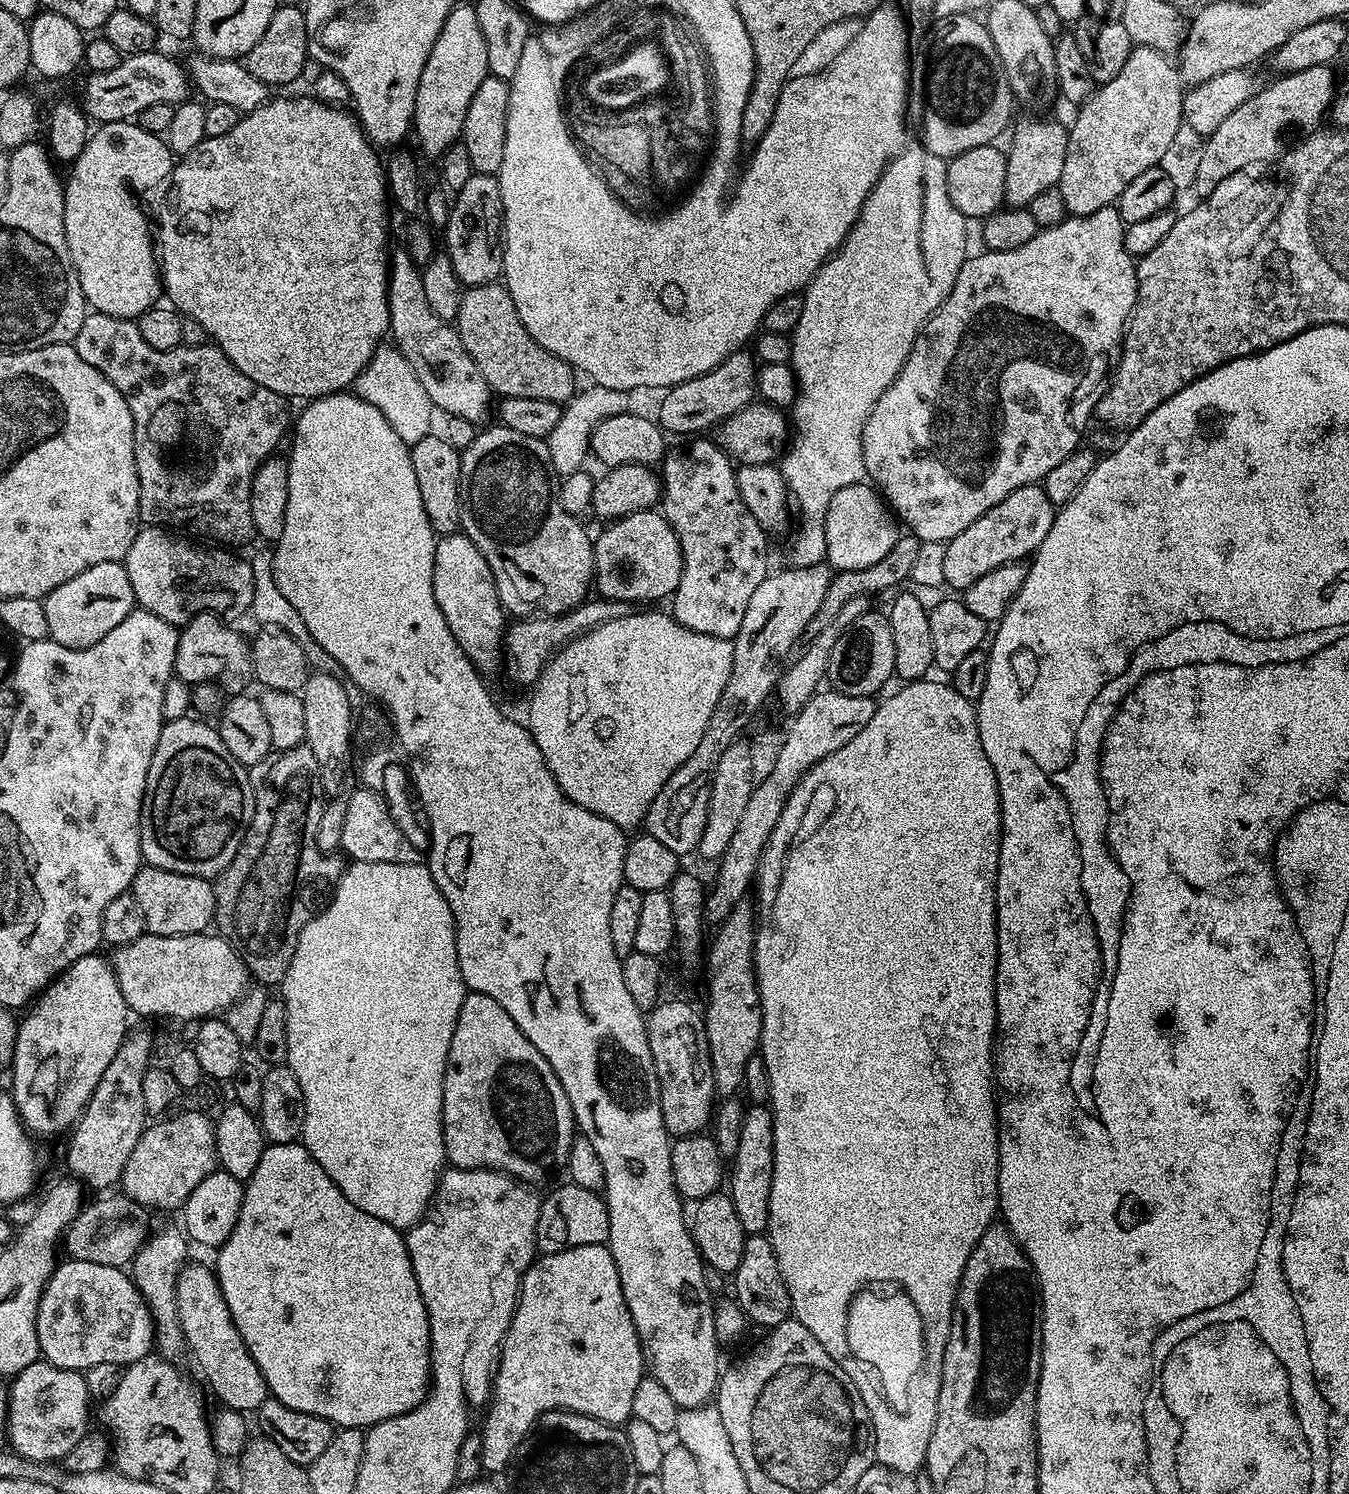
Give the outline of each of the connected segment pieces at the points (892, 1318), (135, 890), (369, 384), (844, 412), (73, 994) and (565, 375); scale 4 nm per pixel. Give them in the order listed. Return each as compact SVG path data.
M860 1297L853 1305L851 1324L846 1329L851 1355L871 1360L882 1376L896 1376L896 1380L884 1380L884 1384L888 1384L886 1396L892 1396L892 1388L896 1388L896 1392L900 1392L900 1400L904 1400L908 1377L912 1376L920 1361L920 1337L923 1335L922 1318L904 1297L895 1297L893 1300Z
M141 867L130 889L142 910L144 927L153 936L185 936L202 932L213 923L216 914L213 881L202 876L178 874L170 870Z
M395 346L377 348L370 362L358 374L354 392L378 410L382 410L386 422L394 426L394 434L398 434L398 438L402 438L404 444L409 446L417 444L429 435L432 403L422 382L418 382L418 374L414 374L410 362L406 362L399 348Z
M905 146L893 156L892 161L884 168L880 180L872 187L872 192L866 198L862 206L860 216L848 235L844 245L829 256L828 261L823 264L816 277L803 289L802 295L802 318L798 318L798 326L790 334L792 342L791 366L796 372L798 391L796 401L790 409L790 424L794 429L794 435L779 461L778 467L784 480L788 483L788 491L791 499L800 503L800 533L792 540L792 561L797 568L810 568L813 564L821 563L826 557L826 534L824 533L824 519L826 510L830 506L830 498L838 490L842 490L851 484L861 483L865 479L864 459L862 458L862 430L866 426L866 418L870 418L870 410L882 398L882 394L894 382L894 378L902 370L914 342L918 338L921 328L925 322L935 314L942 306L942 302L950 294L954 286L954 278L958 278L958 270L962 270L964 261L969 255L968 228L966 218L958 210L954 210L954 202L950 202L950 194L946 194L946 170L948 165L940 156L930 154L923 146Z
M93 954L78 958L78 962L61 972L35 997L27 1012L28 1017L19 1021L16 1046L10 1061L12 1100L16 1103L20 1121L33 1137L56 1136L64 1131L67 1133L84 1115L84 1107L90 1102L102 1074L106 1074L106 1066L110 1066L114 1054L118 1054L130 1031L130 1013L126 998L122 998L122 990L118 986L111 963L105 957L103 960L100 954Z
M503 283L478 284L469 287L462 295L460 309L454 321L454 327L460 333L462 346L466 346L466 354L474 358L474 366L482 370L482 378L492 387L497 397L513 396L514 398L542 398L543 401L554 402L564 406L578 391L577 373L572 365L562 358L550 354L526 330L522 318L518 318L518 310L514 306L514 298L510 298L507 287Z

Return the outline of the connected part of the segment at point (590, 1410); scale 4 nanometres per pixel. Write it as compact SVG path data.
M595 1244L594 1246L578 1246L567 1248L561 1252L549 1252L541 1255L527 1272L523 1273L520 1281L520 1295L516 1301L516 1311L512 1314L512 1321L508 1333L504 1335L504 1342L500 1349L498 1363L494 1368L494 1383L490 1393L490 1403L487 1405L488 1417L484 1420L484 1428L479 1429L482 1442L482 1468L485 1473L500 1472L511 1465L516 1448L523 1442L536 1426L537 1419L545 1416L547 1412L577 1412L595 1420L605 1420L608 1424L623 1425L631 1417L634 1406L634 1390L638 1390L638 1382L645 1379L646 1365L644 1352L640 1348L640 1339L636 1333L634 1322L630 1318L630 1310L622 1294L622 1282L618 1278L618 1266L612 1257L612 1251L607 1246Z

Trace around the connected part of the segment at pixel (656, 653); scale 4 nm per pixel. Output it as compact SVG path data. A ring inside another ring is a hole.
M636 610L631 614L616 614L613 615L605 624L598 626L594 630L584 632L577 640L572 640L569 644L564 645L551 660L548 665L542 670L542 674L537 678L534 687L531 689L532 701L528 704L528 720L526 719L526 727L531 732L534 742L538 742L538 750L542 754L542 758L546 758L546 766L550 766L550 774L554 774L554 778L558 782L558 786L563 790L568 797L574 802L578 802L578 806L582 806L586 810L590 810L594 814L598 814L602 818L606 818L610 822L614 822L620 828L631 830L631 828L640 828L645 823L645 816L647 810L655 796L663 786L666 785L667 780L672 777L674 770L678 770L678 766L682 766L682 762L686 762L686 758L690 758L690 754L694 754L698 742L702 742L702 734L706 731L706 722L710 722L710 714L714 714L714 706L718 706L718 698L722 698L722 690L726 690L726 682L730 678L730 670L734 662L734 650L732 649L732 640L726 638L714 638L710 634L700 634L698 630L690 630L686 626L679 624L667 611L664 612L644 612L648 610Z

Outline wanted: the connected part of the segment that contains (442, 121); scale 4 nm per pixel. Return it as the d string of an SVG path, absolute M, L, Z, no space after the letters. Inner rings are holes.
M462 2L450 10L446 22L442 22L442 30L434 42L434 50L430 50L430 58L426 58L426 66L418 82L412 122L414 136L420 139L420 148L426 155L439 157L463 137L470 98L474 98L478 86L482 86L489 74L486 38L482 38L478 14L471 3Z

